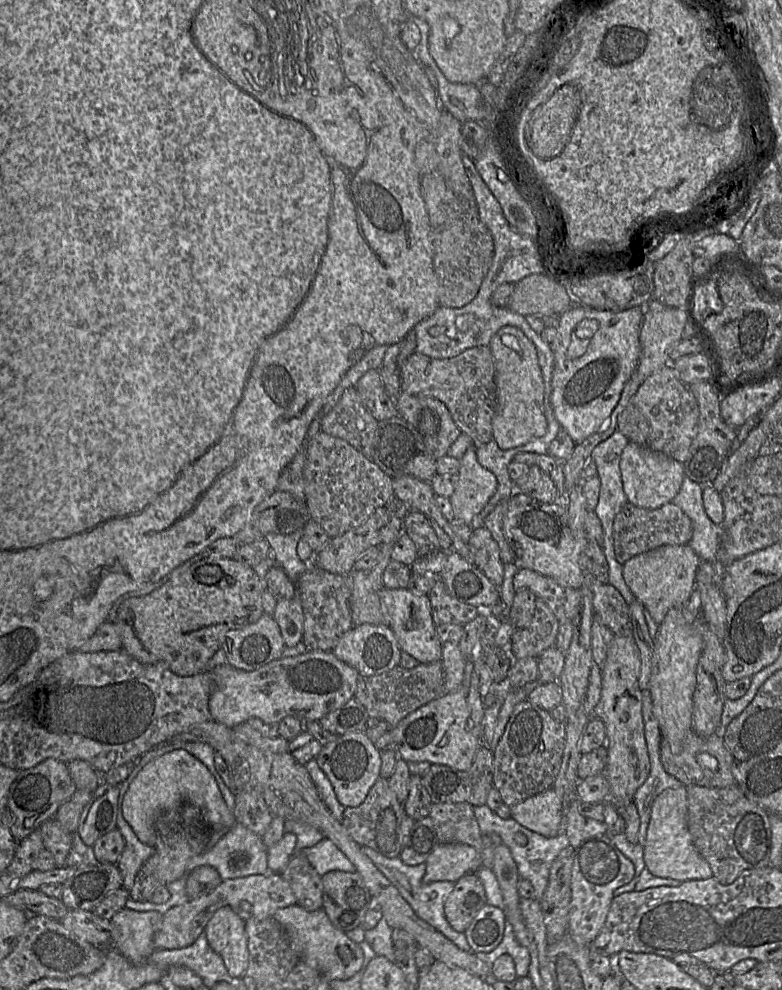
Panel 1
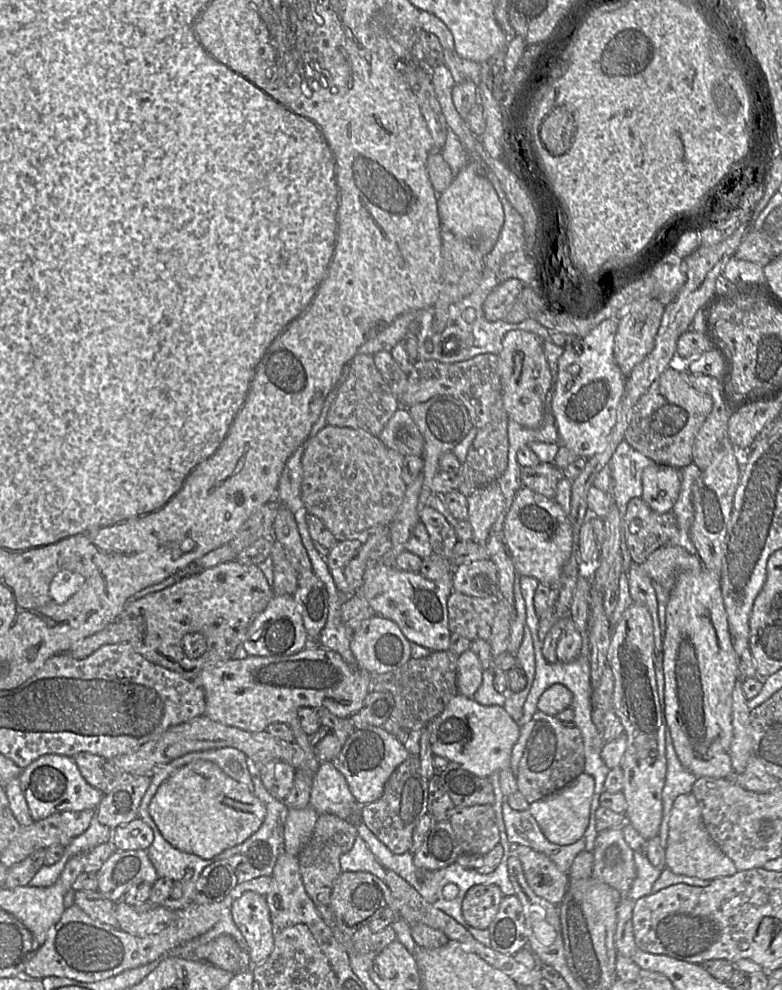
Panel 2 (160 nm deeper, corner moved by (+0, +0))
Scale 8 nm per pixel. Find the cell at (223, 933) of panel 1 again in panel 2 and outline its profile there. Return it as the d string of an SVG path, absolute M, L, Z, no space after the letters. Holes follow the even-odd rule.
M247 891L230 907L253 966L265 961L274 947L270 911L264 895Z

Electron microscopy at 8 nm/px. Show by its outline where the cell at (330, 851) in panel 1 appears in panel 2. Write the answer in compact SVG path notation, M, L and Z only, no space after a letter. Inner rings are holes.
M360 837L356 838L351 850L341 856L340 867L342 872L369 872L381 880L383 880L386 870Z

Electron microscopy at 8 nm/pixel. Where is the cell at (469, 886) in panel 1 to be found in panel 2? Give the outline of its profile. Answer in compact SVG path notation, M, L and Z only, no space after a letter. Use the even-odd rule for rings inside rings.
M494 884L472 886L462 900L462 914L466 922L477 929L487 929L495 918L501 900L500 888Z

